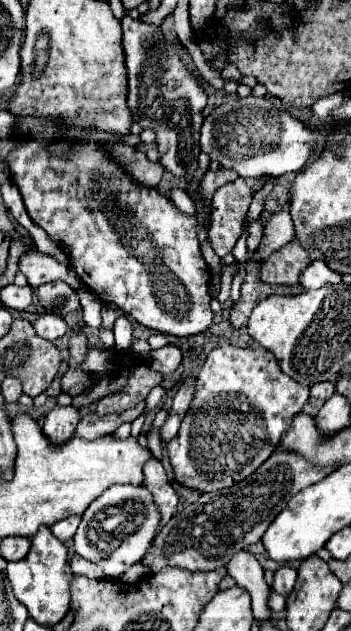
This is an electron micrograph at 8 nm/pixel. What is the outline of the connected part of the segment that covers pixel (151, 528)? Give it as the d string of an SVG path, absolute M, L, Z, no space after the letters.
M113 485L105 489L83 513L79 529L73 537L73 549L77 555L95 563L103 571L103 579L121 579L123 573L143 561L155 531L159 527L161 513L147 487Z

